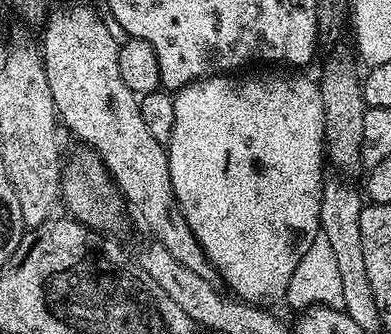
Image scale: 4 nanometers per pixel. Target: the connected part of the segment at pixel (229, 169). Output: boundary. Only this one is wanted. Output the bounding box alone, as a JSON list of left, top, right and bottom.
[166,72,326,308]

